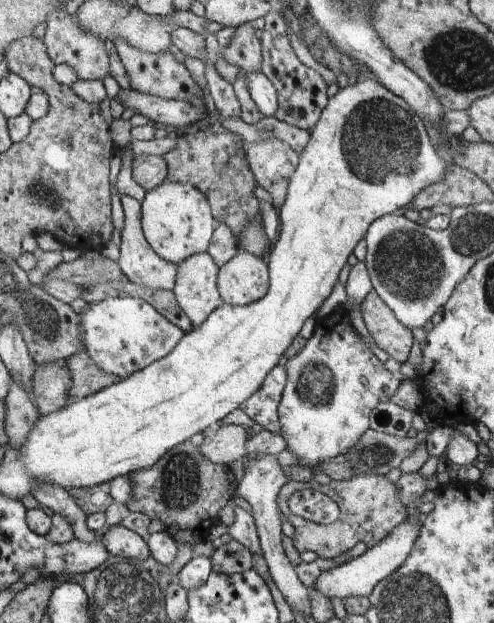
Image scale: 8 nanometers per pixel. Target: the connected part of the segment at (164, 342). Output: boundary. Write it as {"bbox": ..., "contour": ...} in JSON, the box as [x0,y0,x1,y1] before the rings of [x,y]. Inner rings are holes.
{"bbox":[79,297,186,380],"contour":[[[122,297],[96,301],[79,315],[86,350],[100,369],[120,377],[120,380],[162,360],[178,347],[180,340],[186,335],[178,325],[168,321],[167,317],[140,298]]]}

